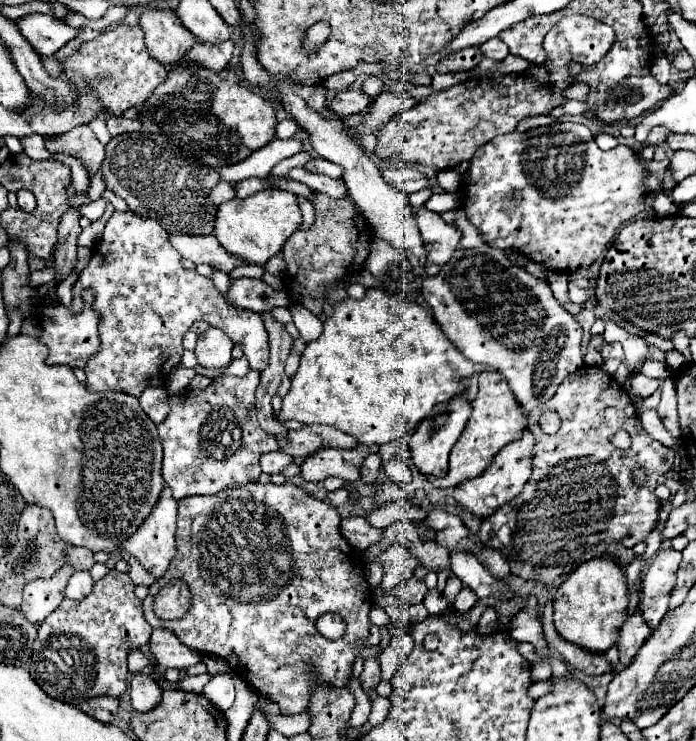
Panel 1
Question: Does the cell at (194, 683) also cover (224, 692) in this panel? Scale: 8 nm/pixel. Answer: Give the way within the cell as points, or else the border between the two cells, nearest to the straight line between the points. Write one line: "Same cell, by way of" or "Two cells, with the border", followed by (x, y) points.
Two cells, with the border (202, 693), (204, 686), (210, 681), (211, 677)

